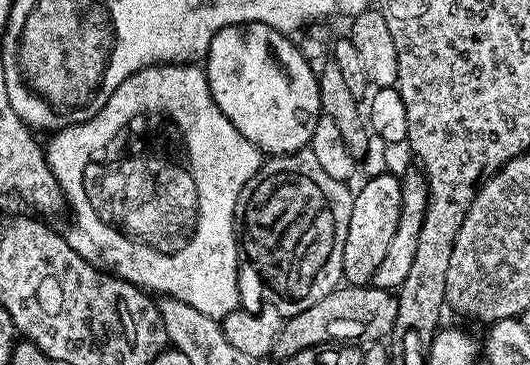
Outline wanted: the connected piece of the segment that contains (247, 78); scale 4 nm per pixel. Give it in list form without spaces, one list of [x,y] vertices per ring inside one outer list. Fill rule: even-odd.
[[[249,22],[243,26],[225,26],[216,32],[216,36],[212,36],[212,44],[204,59],[212,100],[216,100],[220,112],[224,112],[226,120],[233,124],[240,136],[244,136],[244,140],[248,140],[266,156],[295,154],[297,150],[307,149],[322,114],[315,67],[306,63],[309,62],[307,55],[290,41],[287,35],[281,34],[276,28],[268,28],[268,24]]]

